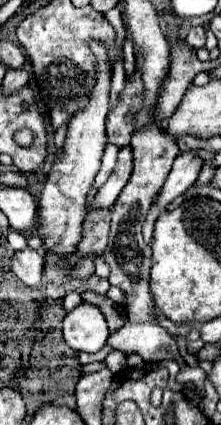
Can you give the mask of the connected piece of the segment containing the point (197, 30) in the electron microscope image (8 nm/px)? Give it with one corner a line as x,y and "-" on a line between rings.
193,26
187,34
187,44
193,48
203,48
205,46
205,28
203,26

